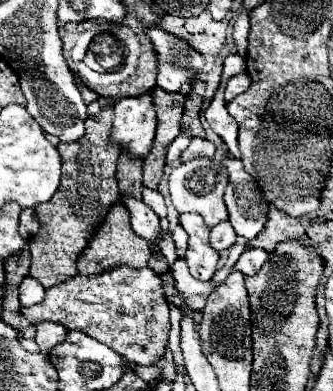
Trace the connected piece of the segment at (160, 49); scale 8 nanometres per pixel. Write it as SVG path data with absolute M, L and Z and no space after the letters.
M158 25L146 29L158 59L158 87L170 93L180 91L180 87L188 81L194 81L198 71L204 67L204 59L200 53L194 53L182 37L168 35Z

